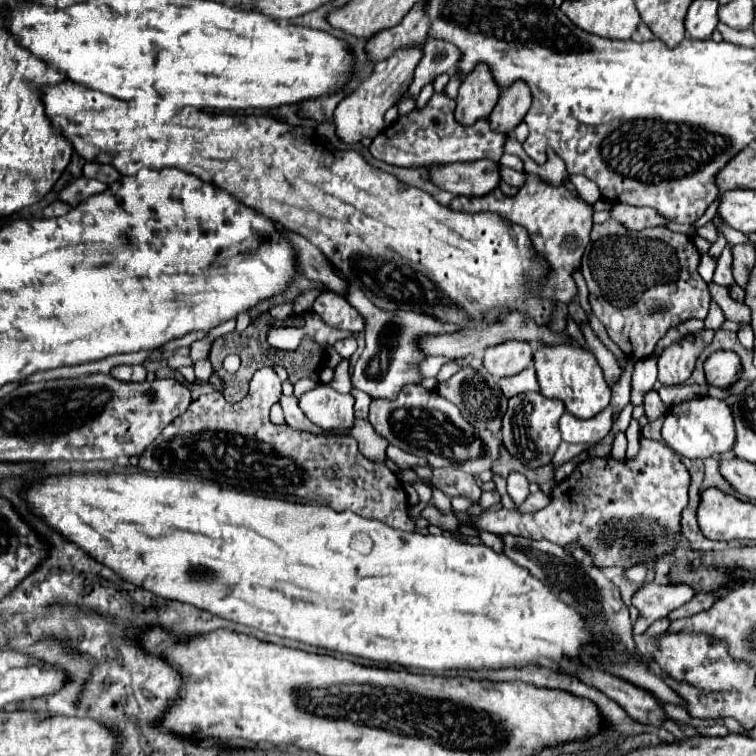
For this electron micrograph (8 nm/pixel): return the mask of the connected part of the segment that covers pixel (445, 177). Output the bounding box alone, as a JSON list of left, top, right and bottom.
[429,159,499,197]

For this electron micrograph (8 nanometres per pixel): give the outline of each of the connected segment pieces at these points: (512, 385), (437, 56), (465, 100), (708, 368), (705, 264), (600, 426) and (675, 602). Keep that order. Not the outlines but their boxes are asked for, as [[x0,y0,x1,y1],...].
[[499,365,539,397],[405,39,459,97],[455,65,499,125],[705,351,741,387],[697,255,717,283],[559,409,613,443],[631,583,695,635]]

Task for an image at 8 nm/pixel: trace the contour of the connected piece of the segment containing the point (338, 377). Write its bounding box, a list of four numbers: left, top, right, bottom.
[331,359,352,394]

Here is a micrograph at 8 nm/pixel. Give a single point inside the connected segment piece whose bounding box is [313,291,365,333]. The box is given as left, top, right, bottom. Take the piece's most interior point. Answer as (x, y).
(336, 311)

